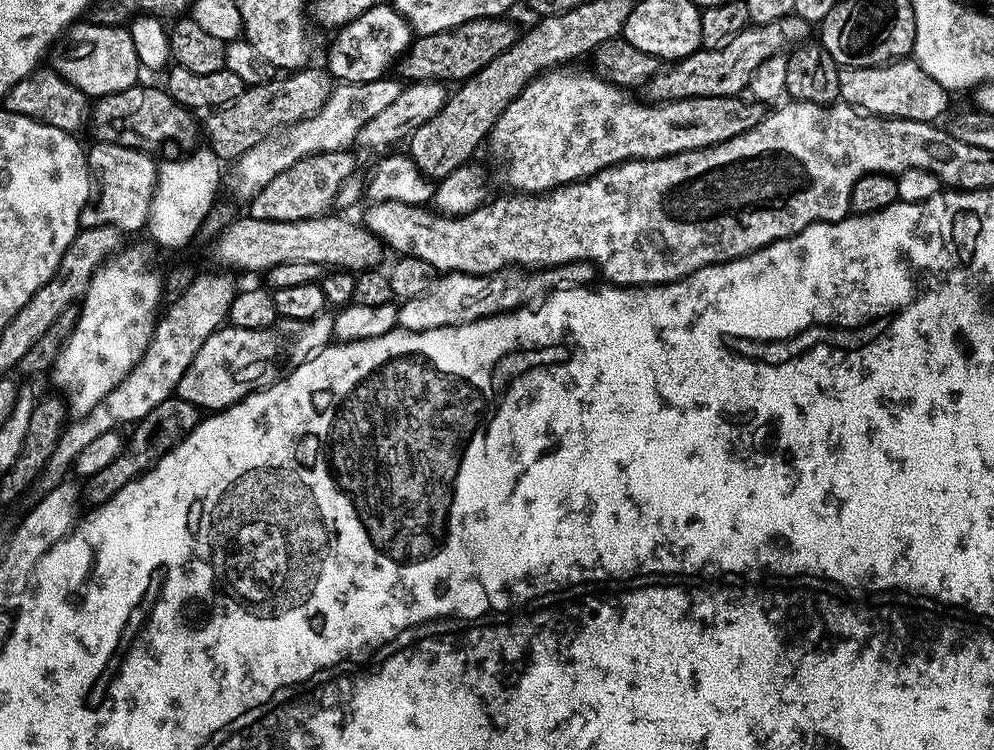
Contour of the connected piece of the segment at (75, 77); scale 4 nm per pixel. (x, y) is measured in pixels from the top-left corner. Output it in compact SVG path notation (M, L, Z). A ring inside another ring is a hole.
M76 22L65 31L51 53L50 66L66 82L78 86L89 98L109 96L137 87L142 62L134 54L134 42L127 27L111 28L105 24Z

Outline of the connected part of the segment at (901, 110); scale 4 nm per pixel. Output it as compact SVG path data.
M915 59L894 60L891 64L881 64L878 68L841 67L838 74L839 99L871 115L891 118L893 120L927 120L936 119L948 108L949 93Z

